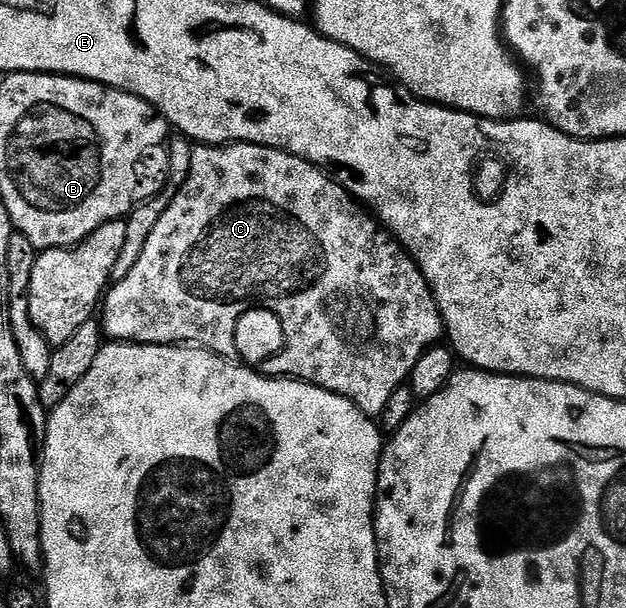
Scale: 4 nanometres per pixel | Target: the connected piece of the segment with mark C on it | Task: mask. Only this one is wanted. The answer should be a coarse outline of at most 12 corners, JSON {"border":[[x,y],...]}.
{"border":[[198,145],[114,341],[197,345],[382,416],[444,335],[321,167]]}

